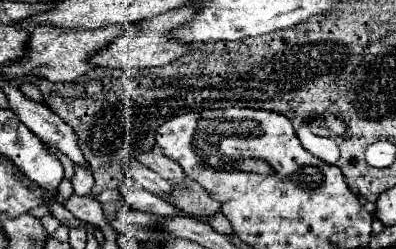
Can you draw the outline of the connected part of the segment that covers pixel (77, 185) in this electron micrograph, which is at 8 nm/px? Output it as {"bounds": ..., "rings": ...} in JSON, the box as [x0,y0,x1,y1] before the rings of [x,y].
{"bounds":[72,165,94,195],"rings":[[[74,165],[72,185],[74,185],[74,193],[76,195],[88,195],[90,193],[90,187],[94,185],[94,179],[92,179],[90,169],[86,169],[84,165]]]}

